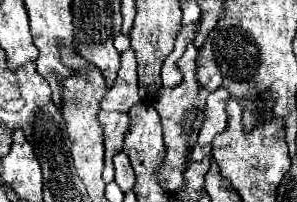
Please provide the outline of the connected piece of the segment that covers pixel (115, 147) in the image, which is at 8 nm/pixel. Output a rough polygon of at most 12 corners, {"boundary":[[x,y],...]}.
{"boundary":[[101,110],[105,170],[103,180],[115,178],[113,156],[123,150],[129,130],[128,113]]}

